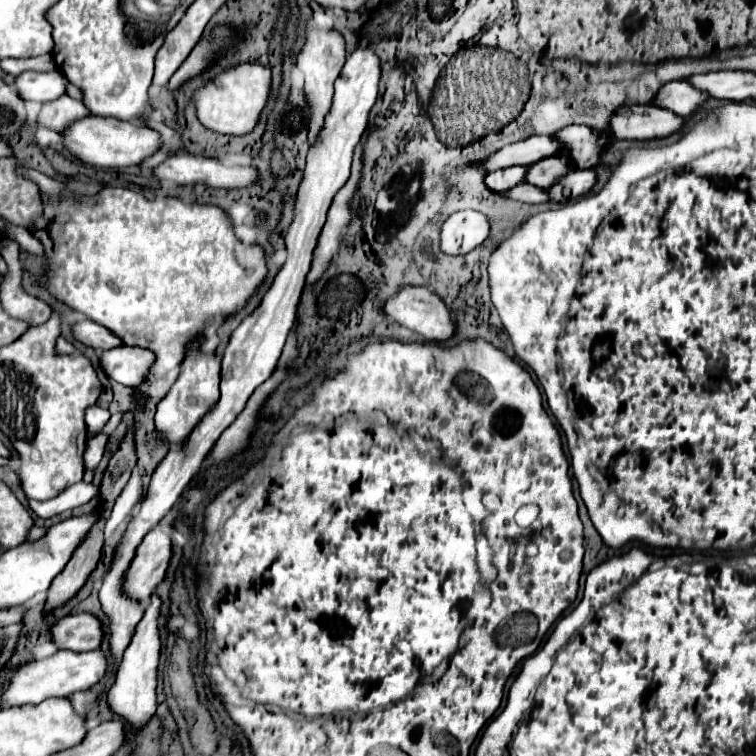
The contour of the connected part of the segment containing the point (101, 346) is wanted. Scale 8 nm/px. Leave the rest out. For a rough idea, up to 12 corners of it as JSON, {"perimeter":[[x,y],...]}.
{"perimeter":[[91,319],[71,327],[79,343],[105,351],[123,345],[111,331]]}

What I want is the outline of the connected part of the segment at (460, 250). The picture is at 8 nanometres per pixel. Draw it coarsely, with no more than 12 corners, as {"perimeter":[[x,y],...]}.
{"perimeter":[[479,211],[451,213],[441,225],[439,249],[473,251],[489,237]]}

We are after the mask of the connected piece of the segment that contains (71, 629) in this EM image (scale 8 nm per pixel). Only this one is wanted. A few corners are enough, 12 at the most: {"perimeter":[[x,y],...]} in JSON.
{"perimeter":[[89,613],[51,625],[51,639],[65,651],[101,645],[101,621]]}

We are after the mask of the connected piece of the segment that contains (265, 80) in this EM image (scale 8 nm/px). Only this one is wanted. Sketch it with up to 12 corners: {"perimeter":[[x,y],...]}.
{"perimeter":[[239,63],[195,93],[197,119],[215,133],[253,131],[271,71]]}

